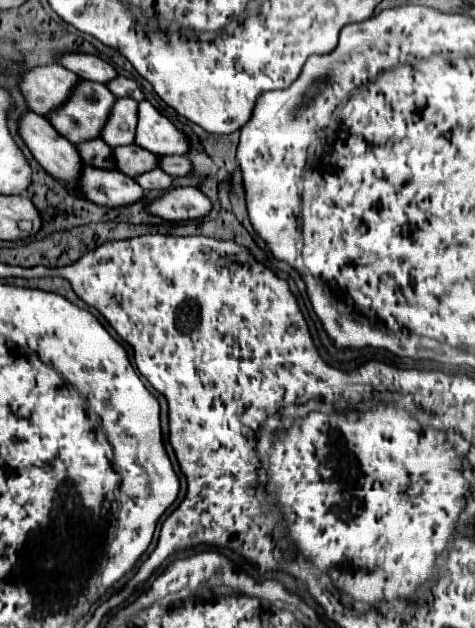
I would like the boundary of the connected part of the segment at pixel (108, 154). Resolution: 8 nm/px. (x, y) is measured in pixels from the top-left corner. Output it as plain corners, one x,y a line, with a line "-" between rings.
102,139
84,141
84,145
80,145
78,151
80,151
80,157
86,165
92,165
98,169
116,169
112,147

